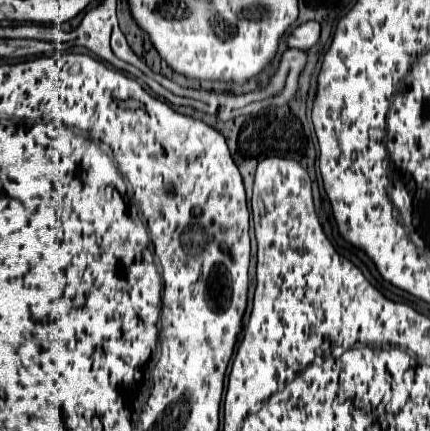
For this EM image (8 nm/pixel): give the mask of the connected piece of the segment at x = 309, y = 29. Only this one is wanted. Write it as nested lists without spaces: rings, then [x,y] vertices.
[[[306,22],[302,26],[298,26],[290,38],[288,38],[288,46],[290,48],[302,48],[308,50],[312,48],[320,38],[320,24],[318,22]]]

